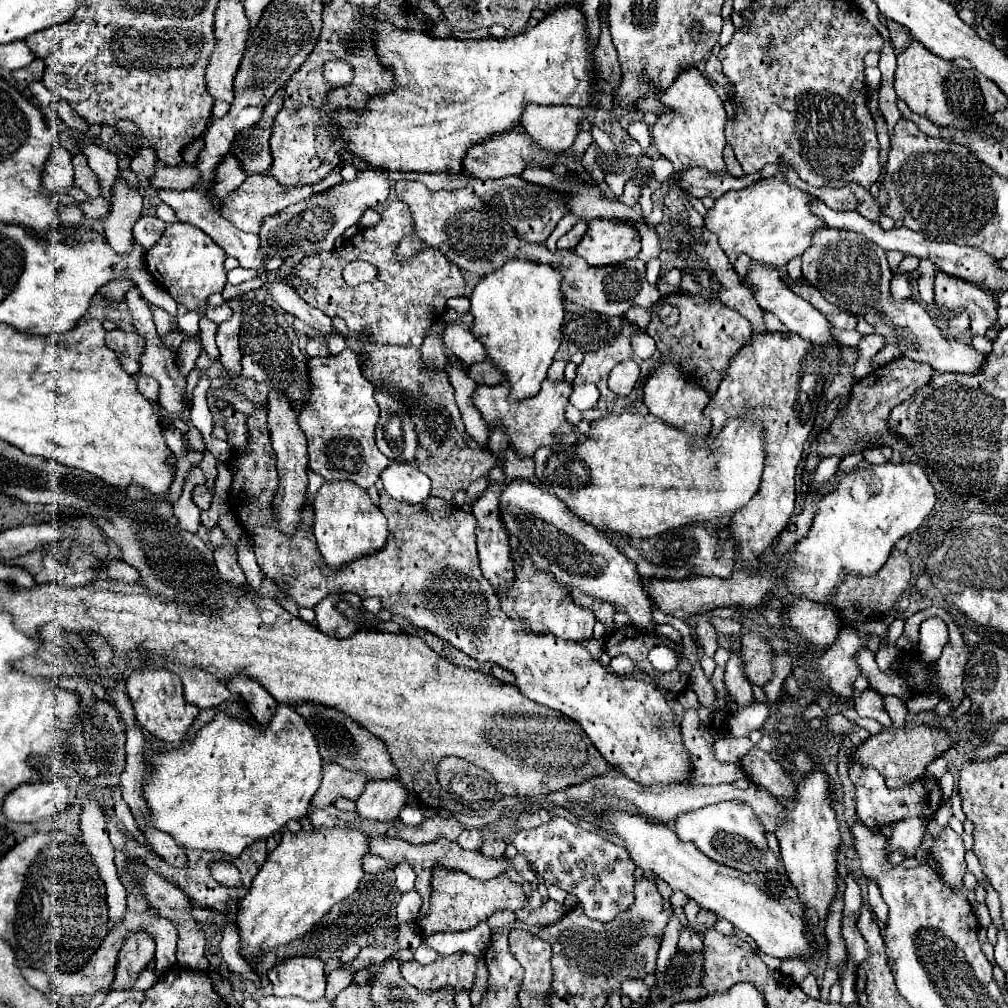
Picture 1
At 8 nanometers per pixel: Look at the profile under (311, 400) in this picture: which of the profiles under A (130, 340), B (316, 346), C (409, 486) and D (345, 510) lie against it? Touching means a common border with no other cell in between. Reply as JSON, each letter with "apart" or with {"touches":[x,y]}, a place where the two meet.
{"A":"apart","B":{"touches":[318,356]},"C":{"touches":[382,473]},"D":{"touches":[350,480]}}

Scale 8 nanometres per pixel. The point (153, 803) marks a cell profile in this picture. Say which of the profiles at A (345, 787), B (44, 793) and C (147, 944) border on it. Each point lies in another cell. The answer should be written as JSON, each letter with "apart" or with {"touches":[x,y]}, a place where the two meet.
{"A":{"touches":[319,784]},"B":"apart","C":"apart"}

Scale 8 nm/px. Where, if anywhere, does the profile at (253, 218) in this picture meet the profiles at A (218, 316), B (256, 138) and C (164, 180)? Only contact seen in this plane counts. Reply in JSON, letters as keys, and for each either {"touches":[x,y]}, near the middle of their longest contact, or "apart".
{"A":"apart","B":{"touches":[257,173]},"C":"apart"}

